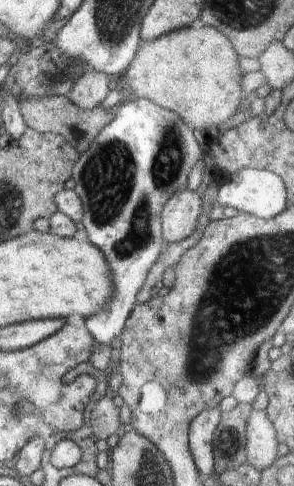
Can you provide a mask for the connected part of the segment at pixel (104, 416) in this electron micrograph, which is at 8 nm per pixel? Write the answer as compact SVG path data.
M112 396L98 398L96 403L87 411L87 424L97 439L107 439L119 429L119 410Z

